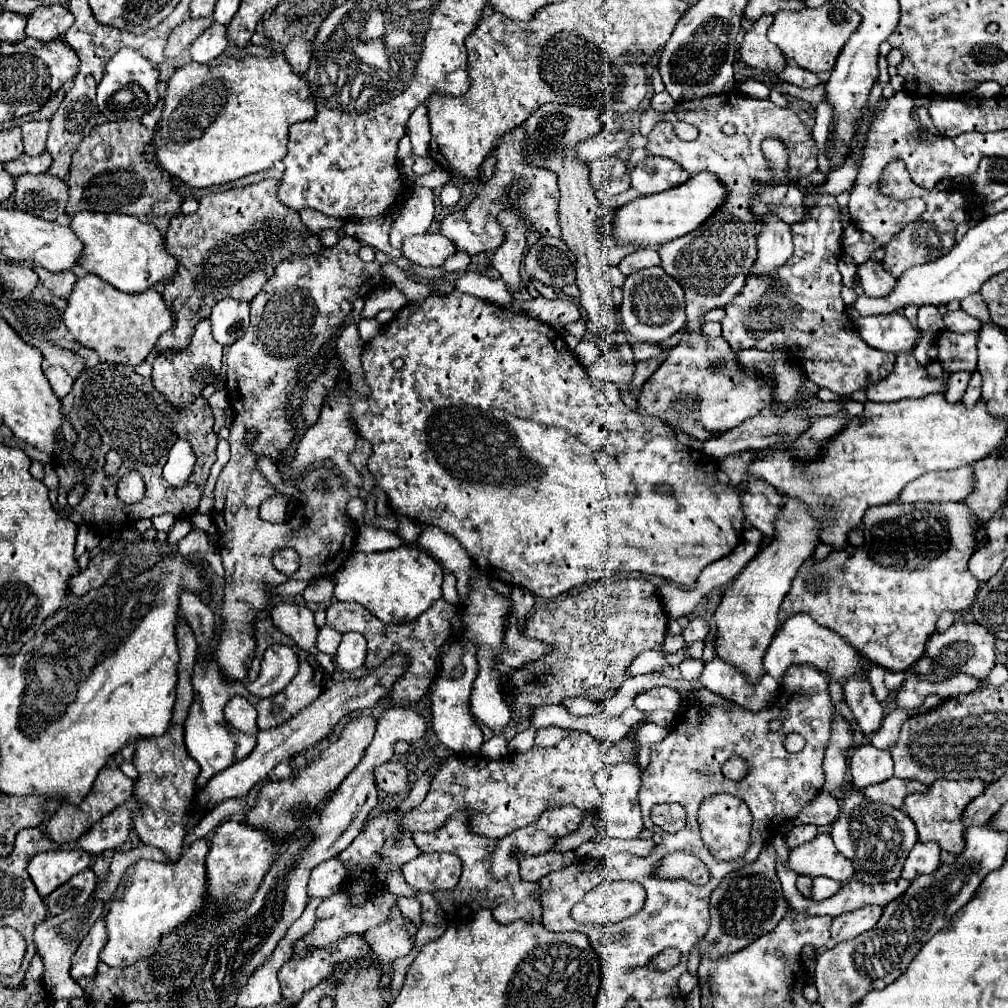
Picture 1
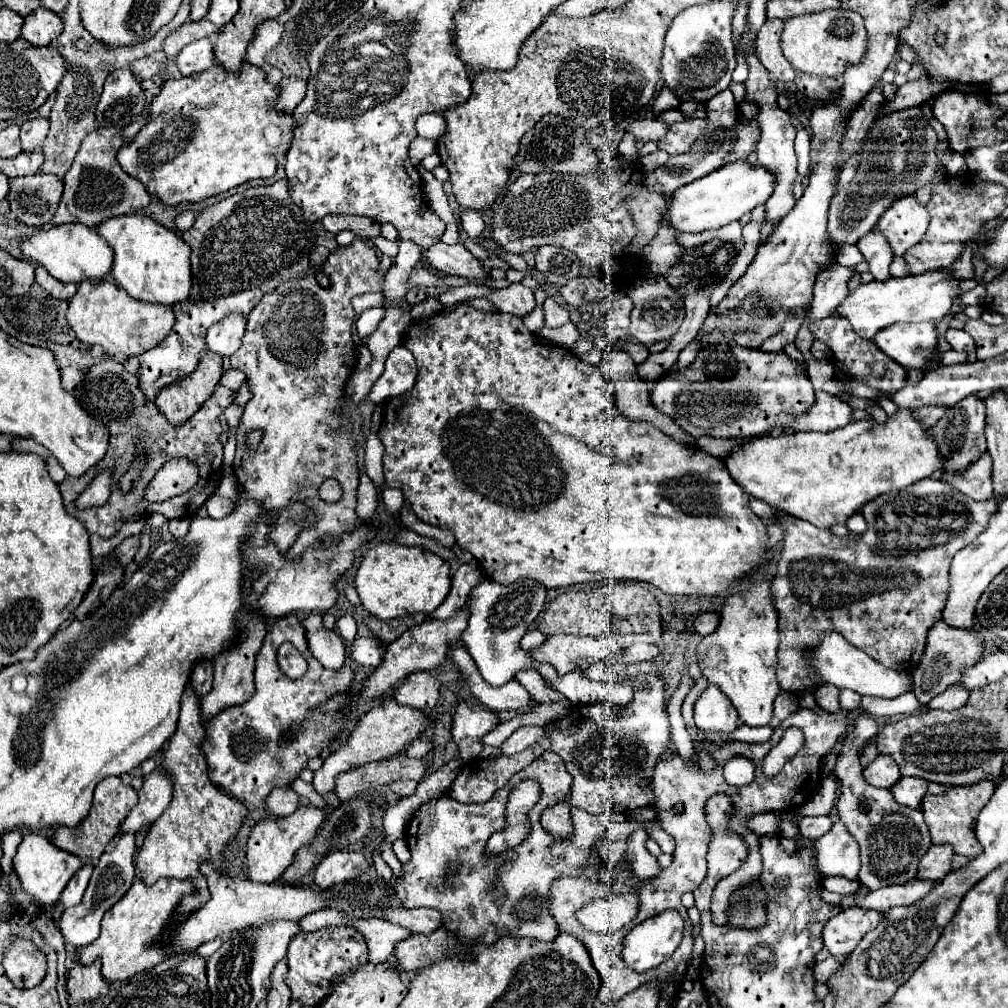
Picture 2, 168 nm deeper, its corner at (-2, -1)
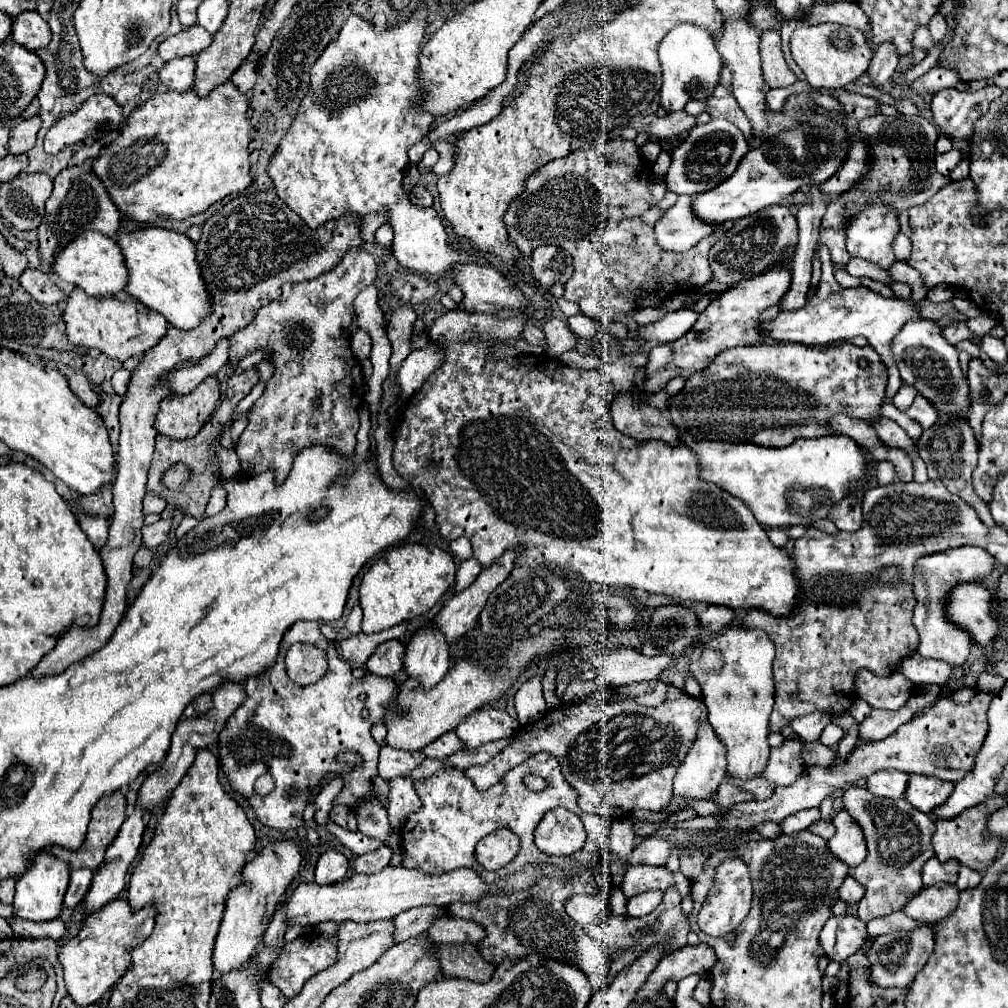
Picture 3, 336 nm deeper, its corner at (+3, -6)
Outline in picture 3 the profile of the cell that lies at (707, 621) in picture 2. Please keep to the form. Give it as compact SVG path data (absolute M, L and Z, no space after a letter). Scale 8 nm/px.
M711 604L705 612L701 612L701 624L703 628L709 628L711 632L721 632L723 628L731 626L735 620L735 612L725 606L715 606Z

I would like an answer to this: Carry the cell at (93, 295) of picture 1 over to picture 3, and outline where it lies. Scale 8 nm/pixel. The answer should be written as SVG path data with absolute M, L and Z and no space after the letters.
M75 288L67 296L63 318L67 322L67 336L71 344L85 346L85 348L97 348L109 358L115 358L121 362L131 356L143 356L167 332L167 320L159 312L149 310L147 306L139 304L137 298L125 292L117 296L93 298L93 296L87 296L83 290Z

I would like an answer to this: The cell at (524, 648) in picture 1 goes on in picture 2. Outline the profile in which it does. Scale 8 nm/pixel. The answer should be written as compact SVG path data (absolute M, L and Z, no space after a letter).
M552 635L540 647L528 651L528 655L538 663L550 663L560 675L566 675L576 667L590 667L620 651L622 647L610 639Z

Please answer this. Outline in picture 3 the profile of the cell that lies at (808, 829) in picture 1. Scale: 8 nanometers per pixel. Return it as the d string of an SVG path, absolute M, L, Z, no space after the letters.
M819 820L819 822L811 824L811 826L809 826L809 830L811 830L813 834L817 834L817 836L825 838L825 840L831 840L831 838L833 838L833 834L835 834L835 826L833 826L833 822L831 822L831 820Z

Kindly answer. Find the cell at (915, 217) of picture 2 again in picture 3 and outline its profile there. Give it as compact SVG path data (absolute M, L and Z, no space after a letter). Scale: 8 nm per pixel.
M903 232L897 234L897 238L893 242L893 252L895 252L897 260L903 260L905 262L909 258L909 254L911 254L911 240Z

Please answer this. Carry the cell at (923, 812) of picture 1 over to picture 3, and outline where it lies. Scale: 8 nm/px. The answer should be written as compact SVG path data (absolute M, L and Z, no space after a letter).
M993 796L987 798L983 804L973 806L971 810L965 810L959 818L953 820L937 820L937 832L933 834L933 848L935 848L935 856L941 862L947 860L959 860L961 864L977 870L977 872L985 872L985 868L995 860L1001 842L999 838L995 838L993 834L987 834L987 814L991 814L991 810L997 810L999 806L1003 806L1003 802L1007 802L1007 798L1001 796Z

